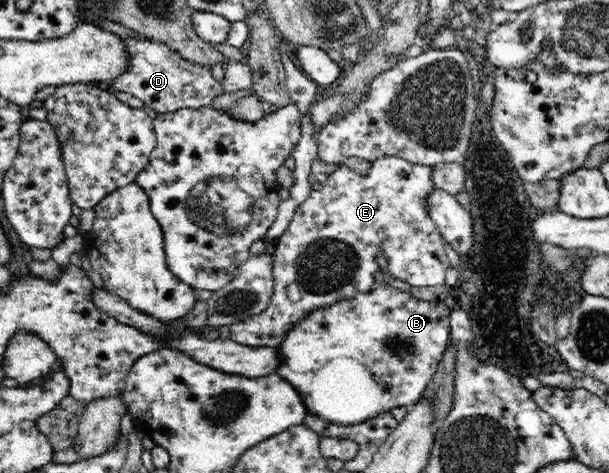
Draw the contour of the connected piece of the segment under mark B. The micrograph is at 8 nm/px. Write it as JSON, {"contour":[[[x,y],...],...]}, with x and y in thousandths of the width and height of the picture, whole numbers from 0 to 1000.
{"contour":[[[639,603],[588,619],[575,634],[514,658],[478,691],[475,708],[458,729],[465,767],[452,789],[489,825],[506,875],[557,899],[586,899],[650,860],[673,865],[708,810],[727,744],[741,725],[741,653],[737,638],[688,634],[675,617],[658,617]]]}

